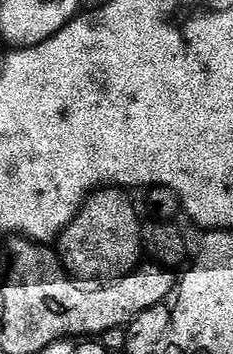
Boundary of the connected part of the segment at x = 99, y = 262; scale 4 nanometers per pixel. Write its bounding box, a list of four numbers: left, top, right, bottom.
[57,188,141,284]

